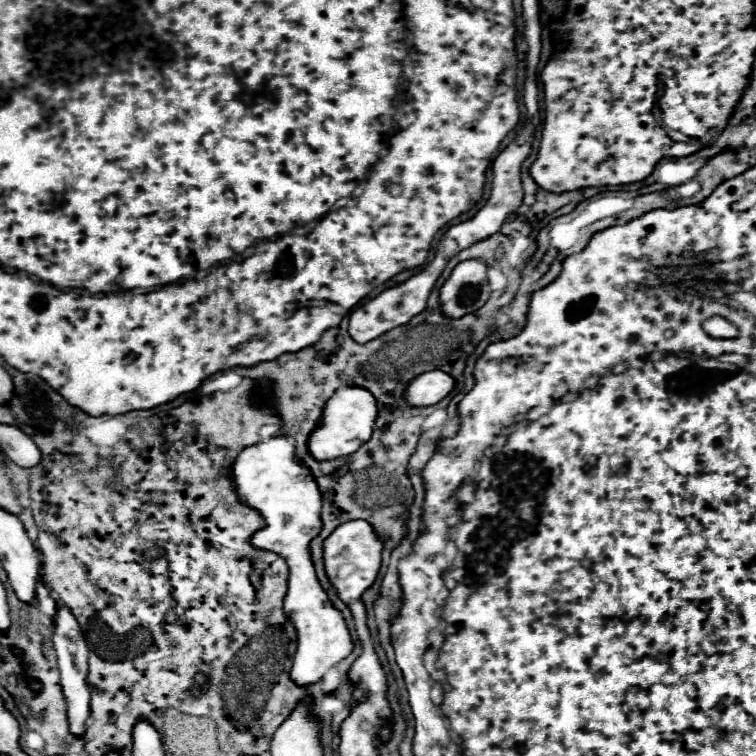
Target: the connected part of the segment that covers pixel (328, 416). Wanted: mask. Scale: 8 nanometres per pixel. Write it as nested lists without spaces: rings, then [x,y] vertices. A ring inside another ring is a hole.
[[[340,387],[324,405],[320,423],[308,435],[308,451],[316,461],[332,461],[352,455],[372,435],[376,421],[376,399],[362,387]]]

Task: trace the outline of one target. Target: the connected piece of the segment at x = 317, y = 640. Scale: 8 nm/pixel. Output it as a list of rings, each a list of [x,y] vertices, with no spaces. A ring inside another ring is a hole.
[[[286,435],[270,437],[256,445],[244,447],[230,467],[230,479],[240,503],[256,509],[264,519],[264,527],[252,535],[250,545],[280,555],[290,567],[284,613],[294,625],[298,637],[290,679],[298,687],[314,685],[324,679],[330,667],[338,665],[352,651],[352,639],[346,629],[344,617],[338,609],[330,605],[326,591],[316,579],[316,571],[308,551],[308,543],[322,529],[322,495],[312,473],[296,461],[294,445]]]

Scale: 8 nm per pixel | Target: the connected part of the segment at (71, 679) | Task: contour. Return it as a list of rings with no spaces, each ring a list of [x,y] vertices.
[[[60,607],[58,609],[58,615],[56,615],[56,625],[52,627],[54,629],[54,647],[56,647],[56,653],[58,653],[58,669],[60,669],[60,685],[62,685],[62,693],[64,693],[64,699],[68,703],[68,727],[70,727],[70,733],[74,737],[84,737],[86,733],[86,725],[88,725],[88,719],[90,719],[90,687],[88,687],[88,647],[86,647],[86,641],[82,637],[82,631],[78,627],[78,621],[72,617],[72,613],[66,609],[66,607]]]

